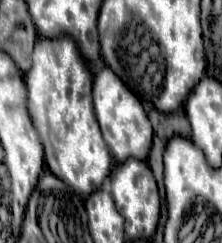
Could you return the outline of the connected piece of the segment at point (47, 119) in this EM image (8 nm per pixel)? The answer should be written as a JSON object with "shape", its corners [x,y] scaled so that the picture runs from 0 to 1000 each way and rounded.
{"shape":[[[306,148],[279,165],[171,156],[171,181],[153,189],[153,263],[135,296],[108,305],[108,337],[126,362],[135,477],[171,527],[216,700],[351,807],[405,807],[495,716],[505,642],[459,576],[405,412],[414,305],[396,272],[369,263],[369,230],[351,230],[333,165]]]}

